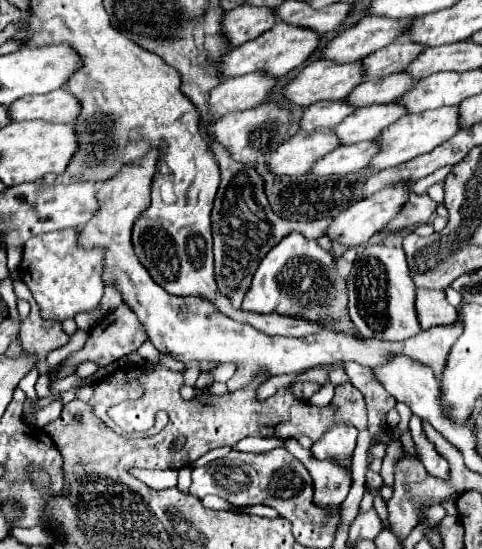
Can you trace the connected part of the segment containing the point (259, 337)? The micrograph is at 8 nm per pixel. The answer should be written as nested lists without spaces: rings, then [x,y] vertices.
[[[151,149],[141,159],[125,163],[115,177],[97,183],[97,199],[101,203],[101,209],[79,231],[81,247],[87,249],[103,247],[107,251],[105,273],[103,273],[105,283],[115,283],[119,287],[123,299],[135,311],[139,321],[145,325],[149,341],[159,349],[159,353],[169,355],[177,361],[193,361],[193,359],[215,361],[215,363],[235,361],[239,369],[235,377],[229,379],[229,391],[237,391],[239,387],[247,385],[257,371],[265,371],[265,369],[271,375],[285,375],[285,373],[295,373],[325,363],[331,365],[337,361],[355,361],[359,365],[379,367],[381,363],[385,363],[385,359],[389,359],[389,355],[409,355],[415,361],[431,367],[435,379],[441,381],[445,359],[453,343],[461,337],[463,331],[461,307],[457,307],[457,323],[451,323],[449,327],[431,327],[429,331],[421,331],[421,335],[415,335],[401,343],[389,343],[383,339],[365,339],[359,335],[345,335],[329,329],[295,339],[295,337],[269,337],[247,323],[229,319],[225,313],[217,311],[217,307],[213,307],[213,303],[209,301],[201,301],[197,297],[175,297],[169,295],[165,289],[161,289],[149,277],[147,269],[139,263],[131,245],[133,223],[139,219],[141,211],[149,207],[149,191],[159,163],[159,155],[161,155],[159,149]]]

